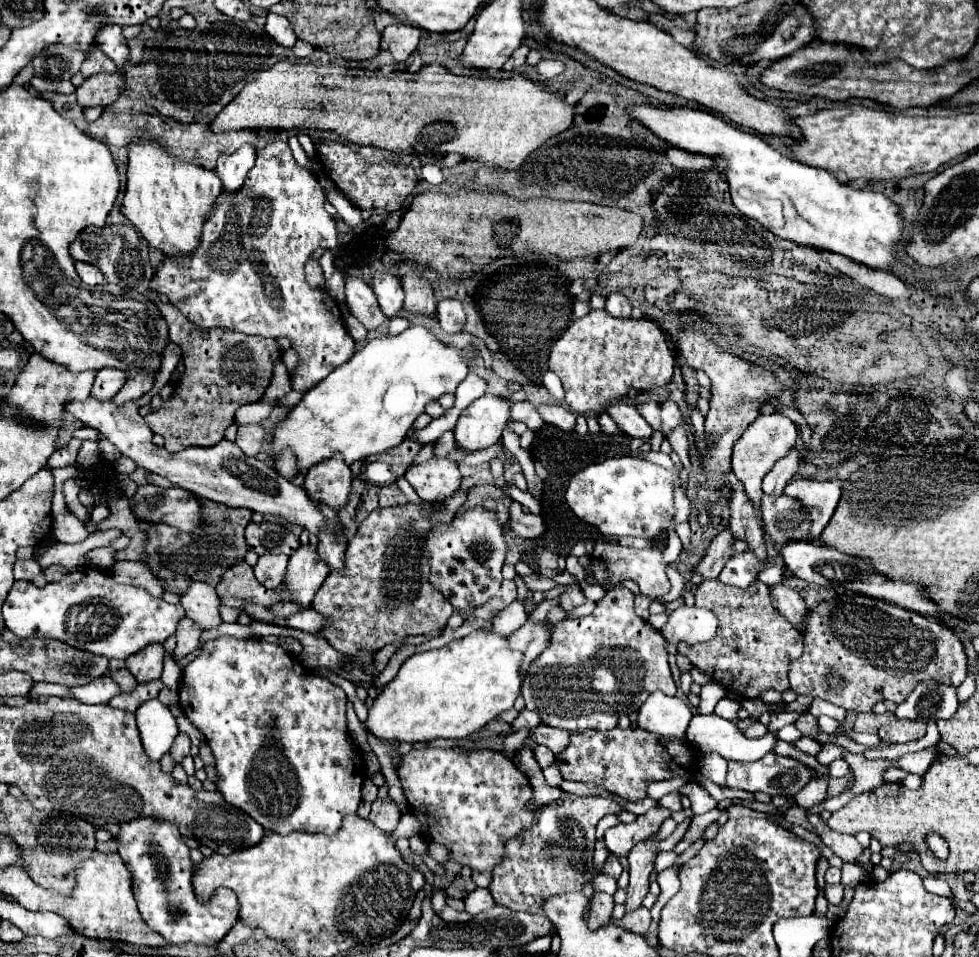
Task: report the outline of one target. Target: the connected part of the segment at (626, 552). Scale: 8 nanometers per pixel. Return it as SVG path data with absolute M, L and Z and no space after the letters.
M597 541L591 553L591 573L599 583L601 581L619 583L623 579L633 579L639 585L641 593L653 599L661 599L671 589L665 569L667 569L667 563L663 561L663 553L659 549L633 549L633 547L623 547L609 541Z

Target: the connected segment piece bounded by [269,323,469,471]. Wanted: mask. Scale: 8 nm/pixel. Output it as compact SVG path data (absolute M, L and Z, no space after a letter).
M415 323L399 335L383 335L369 341L361 351L357 351L347 363L337 367L329 377L317 383L311 391L303 395L299 405L277 425L271 455L279 453L283 447L295 451L299 471L307 471L311 465L331 457L339 451L347 465L357 459L365 459L375 453L385 453L387 449L399 445L415 419L425 413L427 403L437 401L445 393L455 393L457 385L469 375L469 363L463 351L455 345L441 343L425 325Z

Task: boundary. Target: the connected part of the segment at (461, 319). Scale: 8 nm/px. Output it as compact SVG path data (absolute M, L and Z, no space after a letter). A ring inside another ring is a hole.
M443 299L437 303L437 317L441 321L441 327L447 333L457 333L463 329L465 323L465 311L461 301L457 299Z

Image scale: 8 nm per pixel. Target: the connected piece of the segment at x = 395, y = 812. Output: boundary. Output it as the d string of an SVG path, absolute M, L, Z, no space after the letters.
M387 797L387 799L383 799L383 801L381 801L381 799L375 799L375 801L373 801L369 819L371 819L381 831L393 833L395 827L397 827L397 823L399 823L399 817L401 817L399 805L397 805L391 797Z

